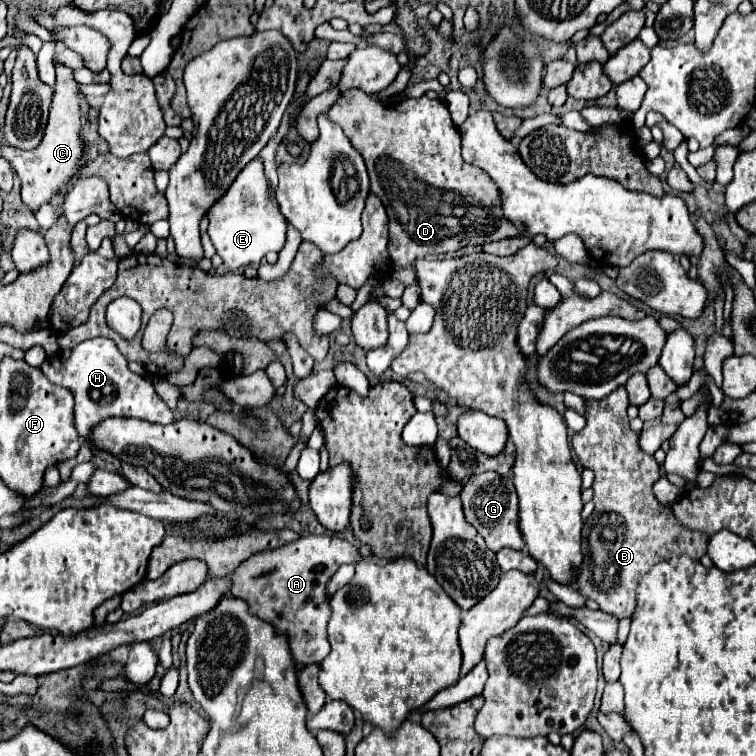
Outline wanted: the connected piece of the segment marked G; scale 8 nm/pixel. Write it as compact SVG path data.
M483 472L477 476L471 476L469 482L461 490L463 500L463 512L469 524L475 526L475 530L485 538L487 548L497 552L501 548L513 548L523 550L523 534L519 534L519 502L513 488L507 488L501 482L501 476L495 472Z

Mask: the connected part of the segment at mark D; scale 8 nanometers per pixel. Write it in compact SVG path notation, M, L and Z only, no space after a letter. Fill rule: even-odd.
M341 90L339 98L327 112L327 116L337 122L351 144L363 154L365 166L371 180L371 192L383 202L389 216L389 254L393 264L411 266L417 258L429 254L455 252L469 244L485 244L491 240L517 236L521 230L507 222L499 204L499 190L485 170L463 162L461 158L461 134L451 122L451 112L443 102L421 98L405 98L399 104L385 106L373 94L363 94L363 90ZM401 176L415 176L425 182L425 188L401 190Z

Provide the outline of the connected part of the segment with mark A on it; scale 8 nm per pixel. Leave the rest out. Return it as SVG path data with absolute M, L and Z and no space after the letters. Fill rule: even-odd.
M339 536L299 538L297 542L253 554L247 562L241 562L229 576L231 594L247 600L251 614L271 622L277 632L285 632L289 636L289 648L299 664L315 664L329 654L327 620L331 606L327 582L341 564L355 564L359 560L365 560L365 556L361 556L357 546Z

